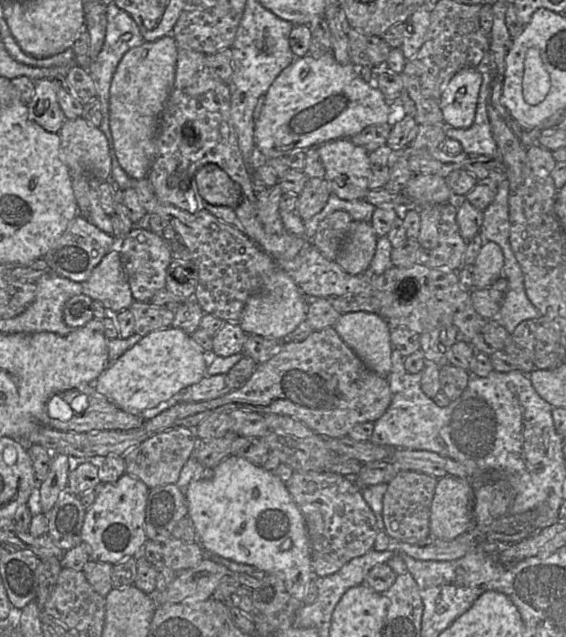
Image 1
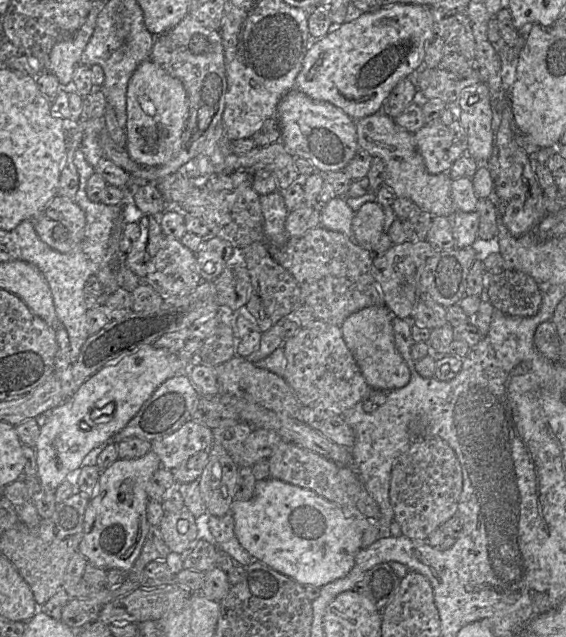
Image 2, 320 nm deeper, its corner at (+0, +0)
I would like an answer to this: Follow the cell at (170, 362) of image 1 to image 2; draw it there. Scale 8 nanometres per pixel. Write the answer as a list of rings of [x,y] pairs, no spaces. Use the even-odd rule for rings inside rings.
[[[153,345],[142,346],[132,354],[116,360],[118,361],[105,366],[85,381],[70,399],[52,409],[45,424],[41,426],[40,435],[36,443],[36,462],[37,476],[45,490],[55,492],[68,474],[83,466],[83,460],[90,451],[94,448],[102,448],[130,422],[163,382],[182,373],[182,364],[178,359],[177,353],[155,348]],[[108,404],[114,404],[112,414],[102,415],[96,420],[91,419],[93,409],[103,409]]]

